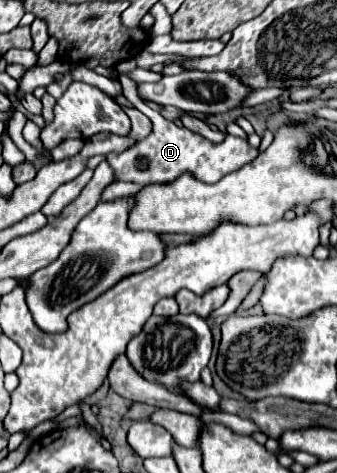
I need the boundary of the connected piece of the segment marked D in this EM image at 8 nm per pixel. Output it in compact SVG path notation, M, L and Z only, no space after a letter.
M135 59L118 63L116 65L117 71L120 73L118 81L122 83L124 97L152 121L152 131L150 131L150 135L146 139L138 141L130 149L126 149L122 153L110 153L106 157L108 165L114 171L116 181L130 181L130 183L138 183L138 185L168 183L168 181L176 179L176 175L182 175L184 171L192 171L198 179L204 179L206 183L216 183L218 179L222 179L230 171L236 171L244 163L250 163L252 159L258 157L258 149L252 149L246 143L246 139L238 139L238 137L226 135L226 139L222 143L212 143L212 141L204 139L202 135L198 135L198 133L194 133L194 131L190 131L186 127L180 127L180 125L176 125L172 121L166 121L156 109L152 109L146 101L140 99L136 83L132 83L130 75L127 75L128 72L136 67Z

